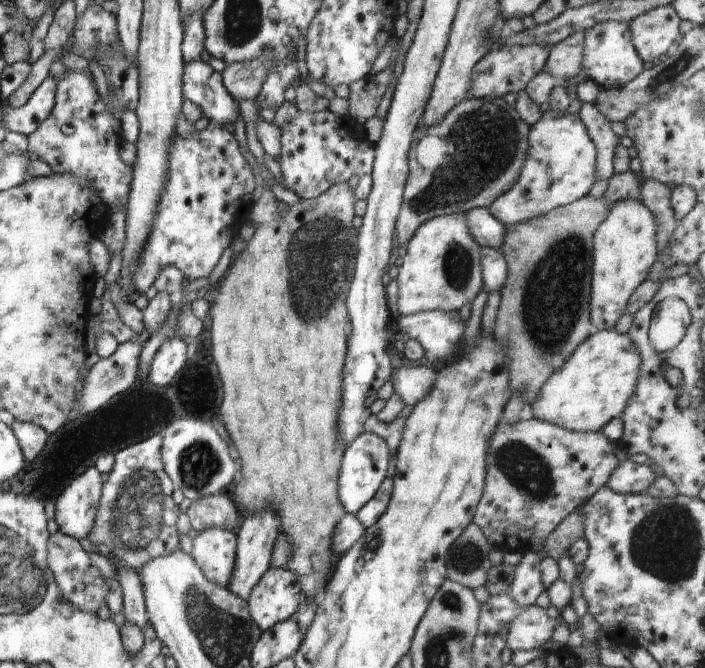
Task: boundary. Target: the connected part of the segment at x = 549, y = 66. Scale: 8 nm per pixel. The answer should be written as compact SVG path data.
M580 30L554 45L543 67L544 72L558 80L576 77L581 73L584 46L585 30Z

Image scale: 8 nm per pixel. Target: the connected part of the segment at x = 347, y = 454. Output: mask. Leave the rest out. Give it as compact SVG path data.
M364 432L344 449L344 456L338 480L338 496L344 506L345 513L357 514L376 496L387 476L390 456L388 444L371 432Z

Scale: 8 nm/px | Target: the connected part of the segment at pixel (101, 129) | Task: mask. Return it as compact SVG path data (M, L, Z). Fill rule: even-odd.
M66 70L64 78L56 81L59 89L55 92L55 106L51 116L41 125L38 131L28 136L27 156L30 160L38 158L50 166L52 173L86 176L92 184L92 192L96 192L108 204L110 213L116 212L120 206L127 205L128 194L133 178L133 168L126 166L120 159L122 142L121 122L108 111L102 101L97 85L83 70Z

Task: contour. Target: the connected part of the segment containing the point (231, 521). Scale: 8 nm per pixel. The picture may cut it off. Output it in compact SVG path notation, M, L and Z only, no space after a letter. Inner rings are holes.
M221 493L192 502L187 511L192 533L201 532L204 528L214 528L214 526L226 528L232 532L236 528L239 514L232 500Z

